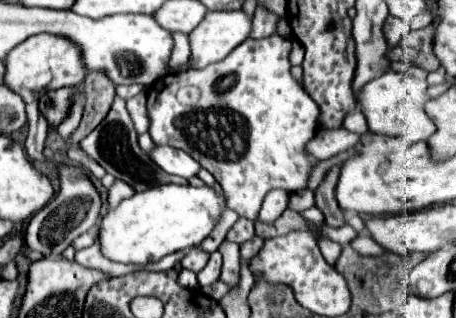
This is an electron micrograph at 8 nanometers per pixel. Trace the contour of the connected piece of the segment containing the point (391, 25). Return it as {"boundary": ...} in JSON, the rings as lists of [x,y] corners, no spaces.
{"boundary":[[[390,16],[384,24],[384,34],[386,34],[386,42],[390,48],[396,48],[400,44],[400,40],[406,36],[406,32],[410,30],[410,24],[406,24],[400,18]]]}

